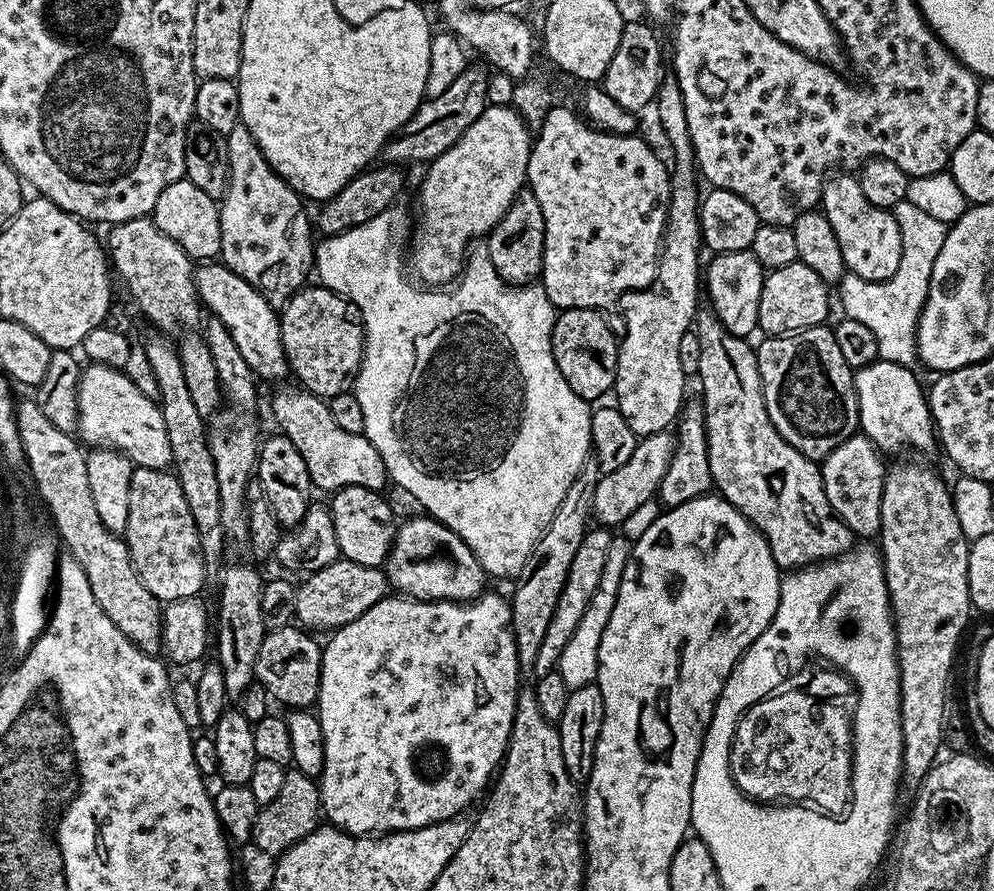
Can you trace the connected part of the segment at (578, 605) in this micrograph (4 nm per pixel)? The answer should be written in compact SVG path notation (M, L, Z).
M596 526L589 529L582 542L579 543L578 551L574 554L570 570L567 572L566 585L563 587L562 594L559 595L554 617L551 619L549 629L546 630L545 637L542 638L541 649L538 650L537 661L531 673L536 680L541 680L546 674L557 669L562 650L577 632L577 628L581 624L582 618L585 617L585 612L589 608L596 590L598 590L604 570L604 561L606 561L606 554L613 537L609 527Z

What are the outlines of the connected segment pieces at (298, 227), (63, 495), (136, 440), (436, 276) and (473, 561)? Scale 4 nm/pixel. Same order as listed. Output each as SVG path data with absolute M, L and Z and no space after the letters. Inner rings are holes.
M238 123L236 124L234 130L232 130L230 132L230 134L227 136L227 142L228 142L228 182L227 182L227 186L224 190L224 194L223 196L220 198L220 203L219 203L219 210L220 210L220 214L219 214L219 238L220 238L220 260L221 263L227 265L228 268L234 270L234 272L236 274L238 274L239 277L245 278L246 282L250 282L250 284L252 286L254 286L258 291L260 291L260 293L262 293L263 297L266 298L266 300L268 302L270 302L272 308L275 309L280 309L284 306L285 302L287 302L289 300L290 297L293 296L293 294L295 294L296 292L300 291L300 289L302 289L303 287L305 287L305 284L307 283L307 276L309 274L309 276L311 275L311 272L313 271L314 265L315 265L315 243L314 243L314 239L312 240L311 236L310 236L310 226L311 226L311 230L312 230L312 224L310 221L310 224L308 222L308 216L304 210L305 203L303 202L303 199L297 195L297 193L295 191L293 191L293 189L291 187L289 187L289 185L287 183L285 183L285 181L283 179L281 179L280 176L276 175L276 173L273 171L272 167L266 162L264 155L262 155L260 147L258 147L258 145L254 142L253 140L253 136L250 134L249 132L249 128L246 127L244 124Z
M35 399L17 403L14 417L14 432L25 448L39 499L48 503L52 520L56 523L55 531L72 559L82 566L90 582L90 590L94 598L98 598L98 606L102 606L106 618L110 618L110 622L114 622L114 626L118 626L118 630L122 630L122 634L126 634L130 642L134 642L144 652L159 653L161 601L152 596L138 578L127 543L117 533L108 530L99 518L88 485L85 449L78 443L75 435L54 426L39 409Z
M101 364L85 367L80 377L77 410L78 436L85 445L111 446L141 468L167 469L172 464L170 438L166 434L164 413L160 411L159 403L142 394L121 369Z
M494 104L485 108L478 122L474 122L474 126L450 146L450 150L427 165L428 177L420 184L420 213L416 216L416 233L412 236L412 260L410 256L411 271L412 268L416 271L421 285L448 286L463 272L472 235L487 237L525 187L532 142L529 128L515 108Z
M425 514L405 519L399 525L396 541L382 572L388 575L399 595L409 600L450 600L453 602L471 602L485 595L484 580L486 573L478 558L458 538L454 530Z

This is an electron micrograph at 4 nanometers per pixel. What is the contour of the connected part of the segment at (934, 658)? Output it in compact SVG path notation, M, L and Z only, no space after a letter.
M904 460L887 469L884 474L882 490L882 522L878 533L878 547L884 562L884 577L888 583L888 601L892 603L892 622L896 625L896 661L900 667L900 725L902 726L902 776L912 786L919 786L926 774L937 763L941 755L940 743L944 740L944 715L948 712L948 679L952 676L952 663L956 660L956 647L960 644L960 635L968 624L968 615L974 612L972 600L968 593L968 554L970 541L962 534L962 526L958 526L958 518L954 514L952 493L949 485L928 464L920 460Z

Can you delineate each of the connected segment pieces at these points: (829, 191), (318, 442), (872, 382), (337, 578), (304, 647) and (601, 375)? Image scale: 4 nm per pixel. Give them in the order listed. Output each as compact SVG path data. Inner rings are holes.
M836 175L825 179L820 204L834 230L834 238L838 238L845 269L860 282L882 282L894 278L898 262L902 262L902 234L895 215L889 209L874 206L874 202L867 200L855 175Z
M299 386L284 388L272 400L272 416L276 419L276 424L281 433L294 442L298 454L302 454L302 459L306 462L308 477L317 489L321 488L325 494L337 492L339 488L346 486L366 486L377 490L383 489L389 483L388 471L384 469L382 458L378 450L366 437L358 434L350 434L347 430L342 430L338 422L334 422L334 414L330 414L327 403L321 397L315 396L313 392L306 392Z
M881 359L875 360L870 366L855 369L859 431L870 437L881 453L896 452L900 444L917 448L920 452L937 447L938 437L932 422L932 412L928 409L928 397L925 389L920 389L914 373L912 368Z
M341 558L330 566L311 573L305 579L308 581L297 587L295 619L301 620L299 623L308 630L313 630L312 628L335 630L341 628L343 624L354 622L354 618L366 614L368 609L364 595L376 588L375 582L372 581L373 572L374 569L370 566L358 566L358 562Z
M296 626L273 628L265 635L262 650L258 650L256 680L275 703L277 700L285 704L288 710L311 709L320 693L320 663L324 654L321 645L307 635L311 636Z
M566 308L557 315L552 331L552 353L558 370L562 370L562 378L566 378L574 394L589 402L596 402L607 392L609 395L616 383L620 345L617 333L616 336L612 333L604 316L603 311L595 308Z

